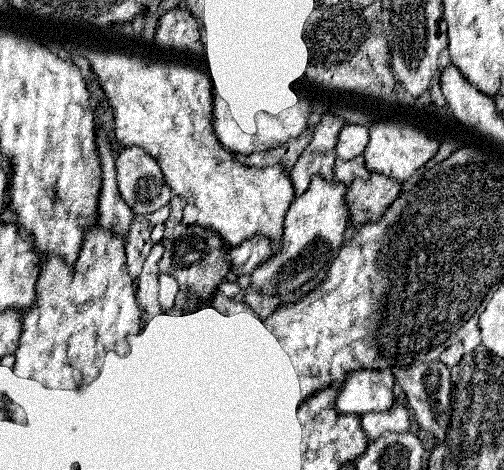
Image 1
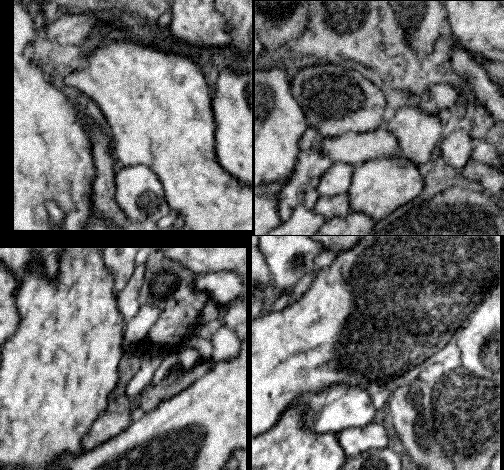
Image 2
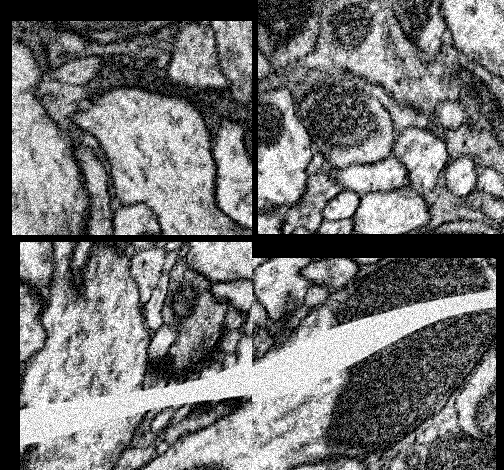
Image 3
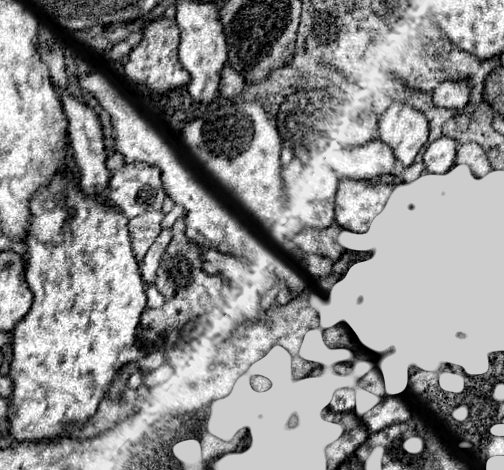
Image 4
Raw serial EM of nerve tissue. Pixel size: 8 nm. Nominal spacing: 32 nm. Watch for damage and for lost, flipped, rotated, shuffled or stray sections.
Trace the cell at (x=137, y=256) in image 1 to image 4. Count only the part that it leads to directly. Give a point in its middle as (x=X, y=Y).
(x=144, y=230)

